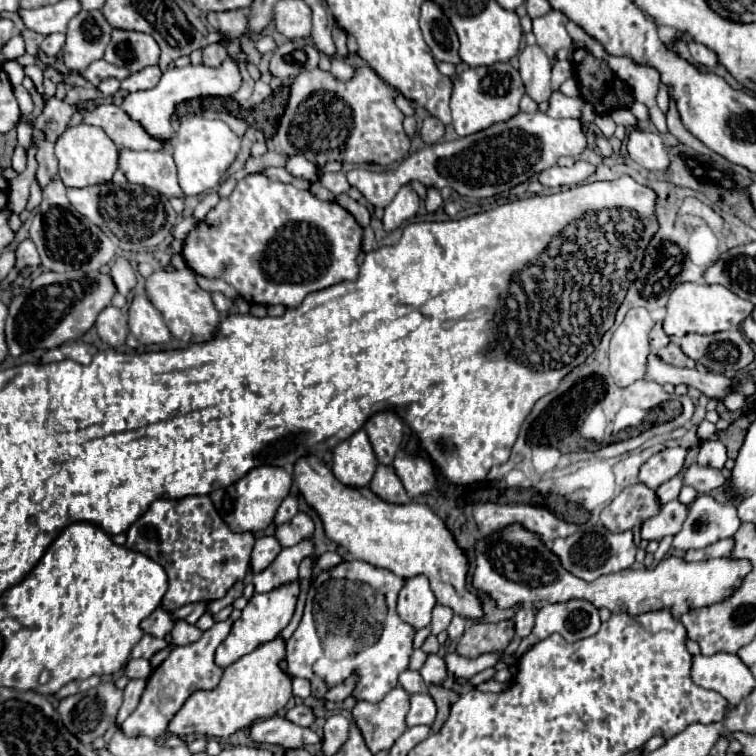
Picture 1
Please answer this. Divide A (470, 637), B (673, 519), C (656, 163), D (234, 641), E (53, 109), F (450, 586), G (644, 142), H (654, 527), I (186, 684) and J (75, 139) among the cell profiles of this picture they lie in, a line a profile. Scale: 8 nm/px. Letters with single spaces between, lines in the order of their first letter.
A
B H
C G
D
E
F
I
J

